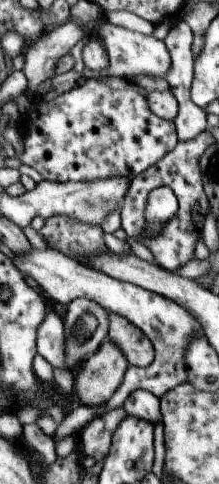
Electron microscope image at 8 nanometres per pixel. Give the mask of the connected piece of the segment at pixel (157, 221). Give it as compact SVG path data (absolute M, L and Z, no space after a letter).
M159 186L147 194L144 207L146 225L142 226L146 236L154 236L164 228L177 209L175 194L167 186Z

